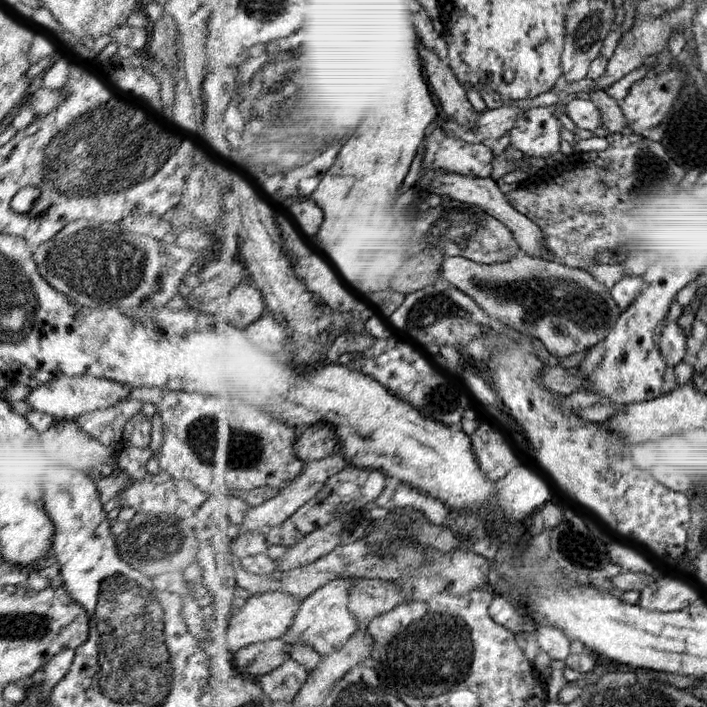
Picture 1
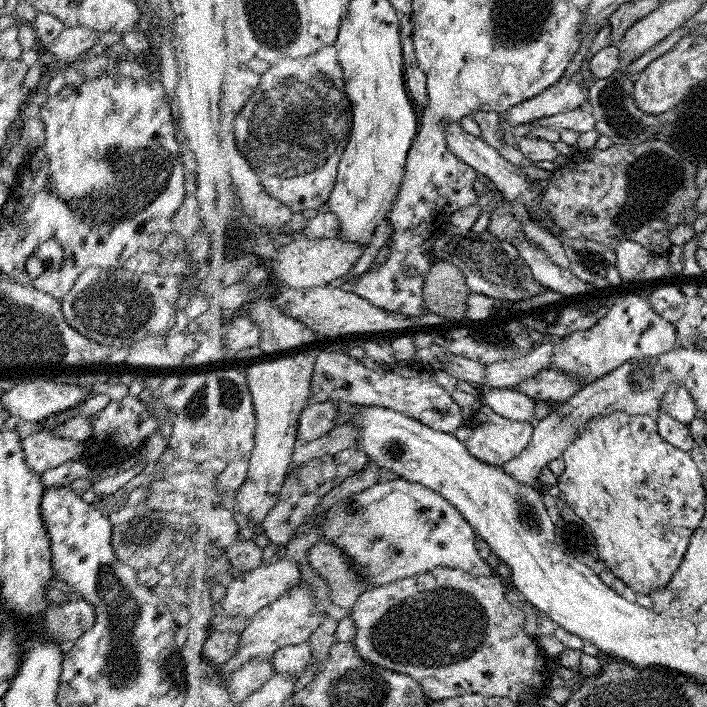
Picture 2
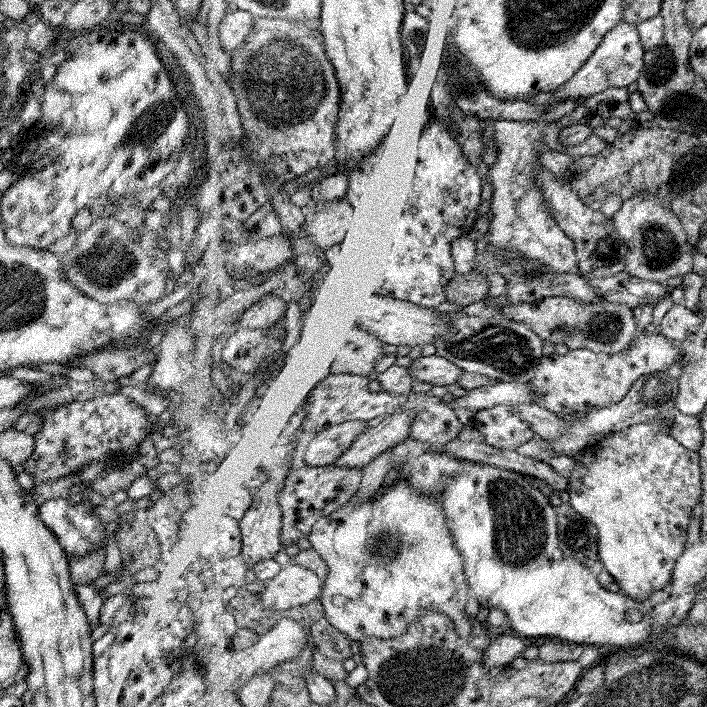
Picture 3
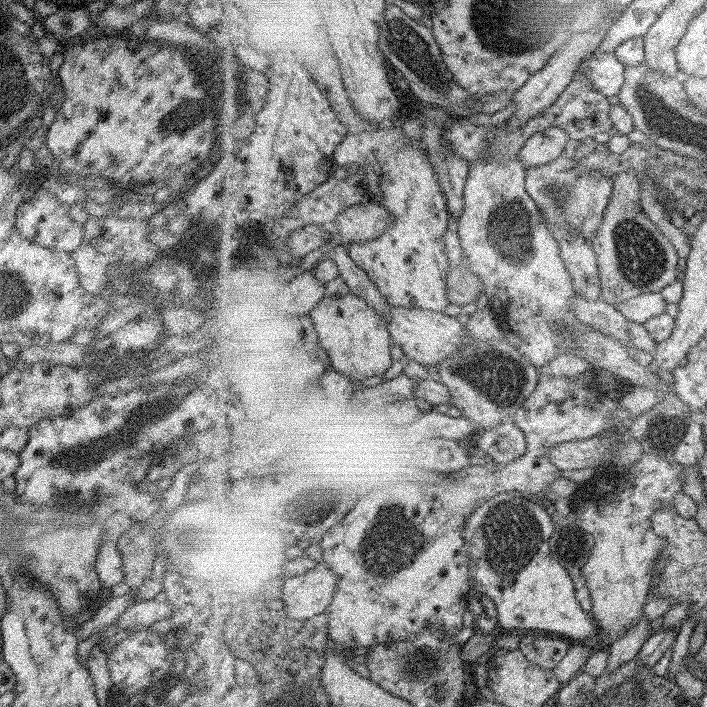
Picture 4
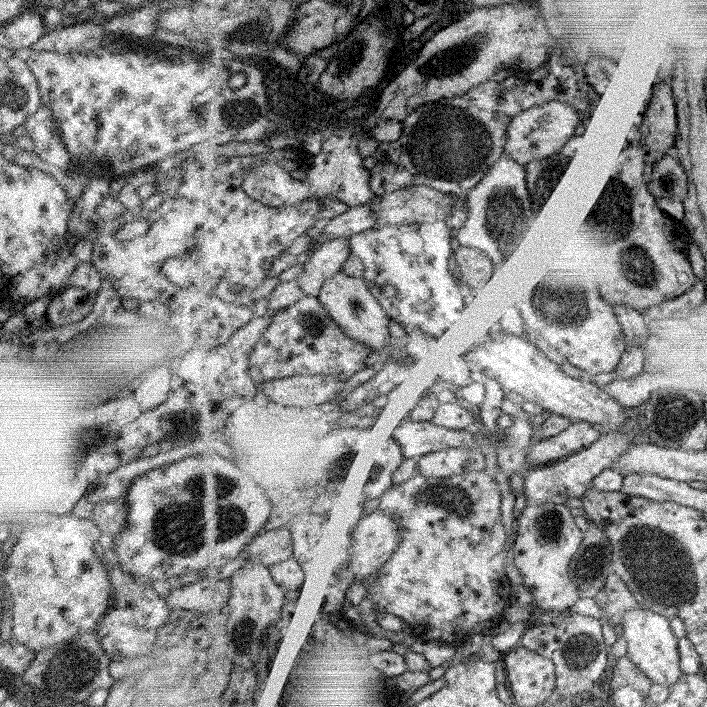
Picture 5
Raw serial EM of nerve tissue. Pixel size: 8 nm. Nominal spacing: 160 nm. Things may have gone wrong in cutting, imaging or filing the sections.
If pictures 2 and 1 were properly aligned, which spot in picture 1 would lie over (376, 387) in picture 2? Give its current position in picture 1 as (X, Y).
(388, 376)

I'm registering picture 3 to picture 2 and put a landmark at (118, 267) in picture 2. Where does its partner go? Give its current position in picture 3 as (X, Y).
(114, 222)

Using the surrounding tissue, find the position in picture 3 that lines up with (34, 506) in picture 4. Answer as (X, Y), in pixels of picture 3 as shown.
(37, 494)

